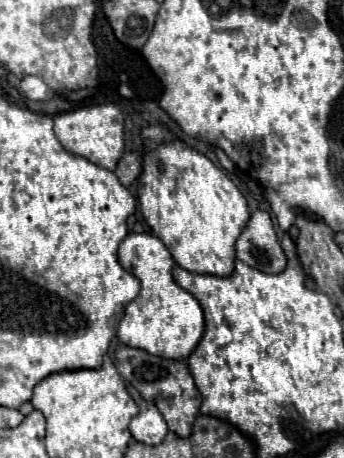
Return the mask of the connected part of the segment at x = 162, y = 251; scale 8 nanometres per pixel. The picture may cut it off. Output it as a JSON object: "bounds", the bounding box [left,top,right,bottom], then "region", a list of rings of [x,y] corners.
{"bounds":[118,234,204,360],"region":[[[128,234],[120,242],[118,262],[140,280],[140,294],[126,306],[124,318],[118,324],[120,342],[130,348],[146,350],[152,356],[186,360],[202,338],[204,316],[196,298],[174,282],[174,260],[168,248],[154,234]]]}

